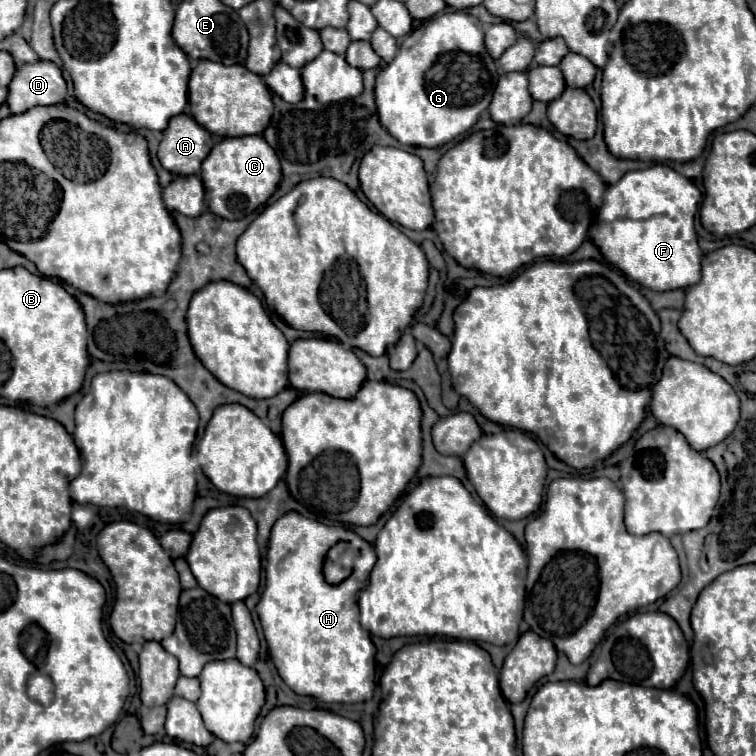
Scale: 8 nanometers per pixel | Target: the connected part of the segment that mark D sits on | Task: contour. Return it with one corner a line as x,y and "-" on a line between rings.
37,60
33,64
23,64
11,84
7,104
11,114
23,114
33,106
61,104
67,94
67,84
57,64

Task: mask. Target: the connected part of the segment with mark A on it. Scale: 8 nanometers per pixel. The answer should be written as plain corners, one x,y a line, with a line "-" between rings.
191,116
171,118
159,144
159,162
173,176
199,174
201,162
213,148
213,136

